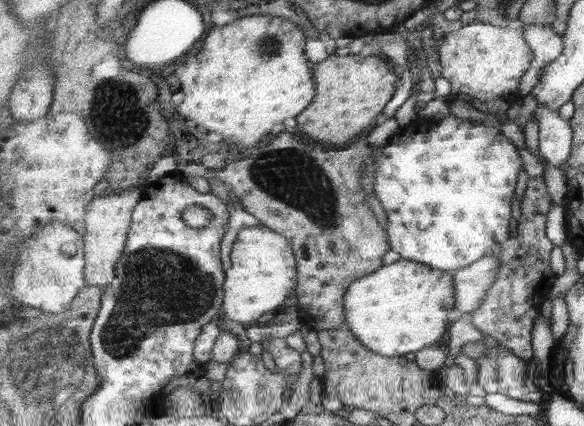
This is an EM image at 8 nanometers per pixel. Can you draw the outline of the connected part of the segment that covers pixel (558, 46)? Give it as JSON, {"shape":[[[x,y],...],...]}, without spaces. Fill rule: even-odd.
{"shape":[[[531,24],[525,28],[525,36],[528,44],[531,45],[532,50],[535,52],[535,59],[527,74],[523,76],[519,88],[520,97],[533,92],[540,84],[545,68],[550,66],[557,58],[560,58],[565,49],[563,36],[560,36],[552,25]]]}

